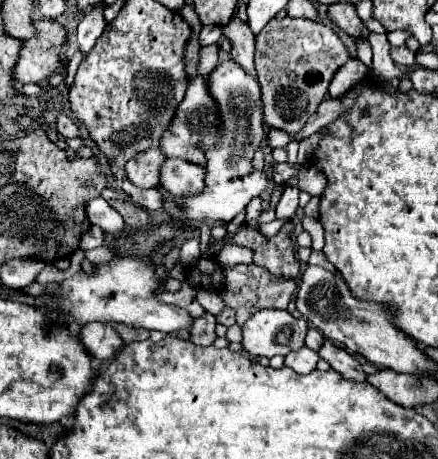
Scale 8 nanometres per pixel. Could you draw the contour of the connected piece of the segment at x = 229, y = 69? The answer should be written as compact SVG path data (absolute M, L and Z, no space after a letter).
M222 62L214 68L208 80L210 94L218 102L222 124L226 126L224 138L220 138L220 146L206 152L206 188L198 196L190 196L184 200L188 220L222 220L230 222L236 214L240 214L254 196L260 196L268 184L270 174L258 172L252 168L250 160L254 148L264 144L264 124L262 124L262 102L260 102L260 86L258 80L248 76L236 62Z

